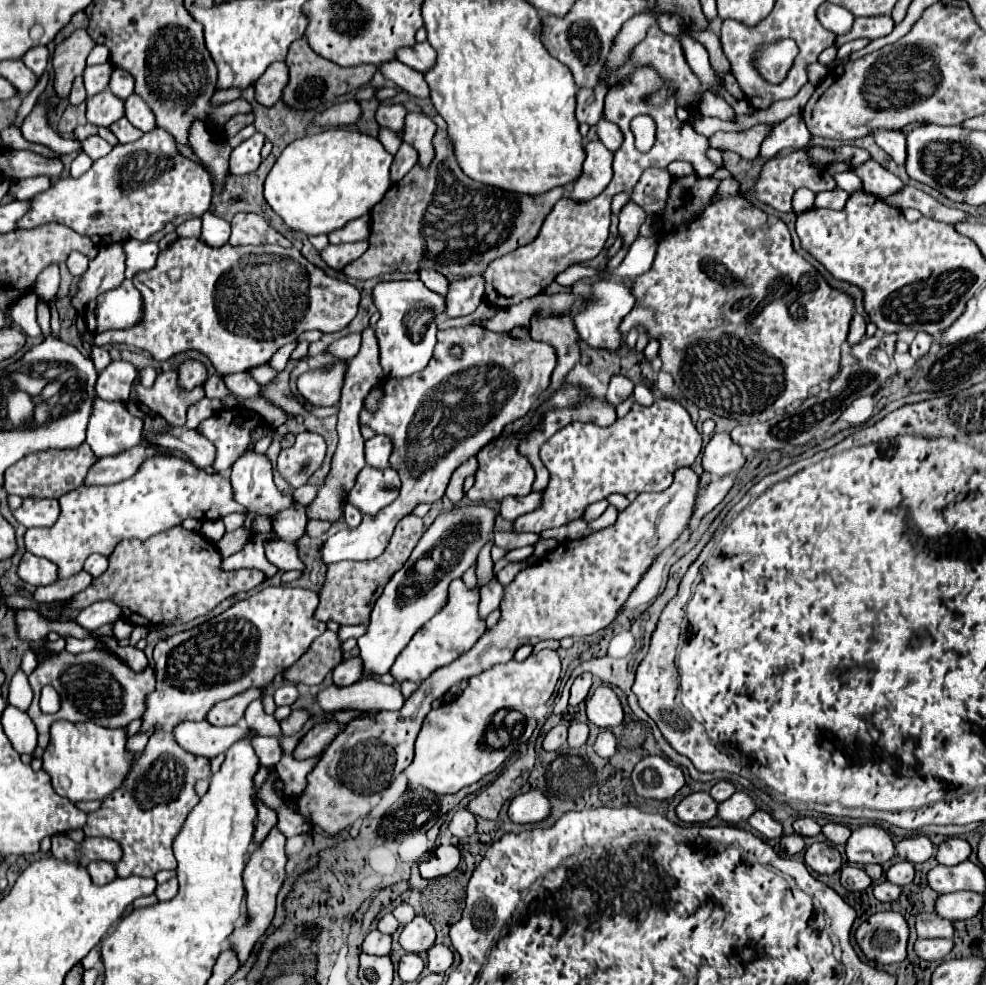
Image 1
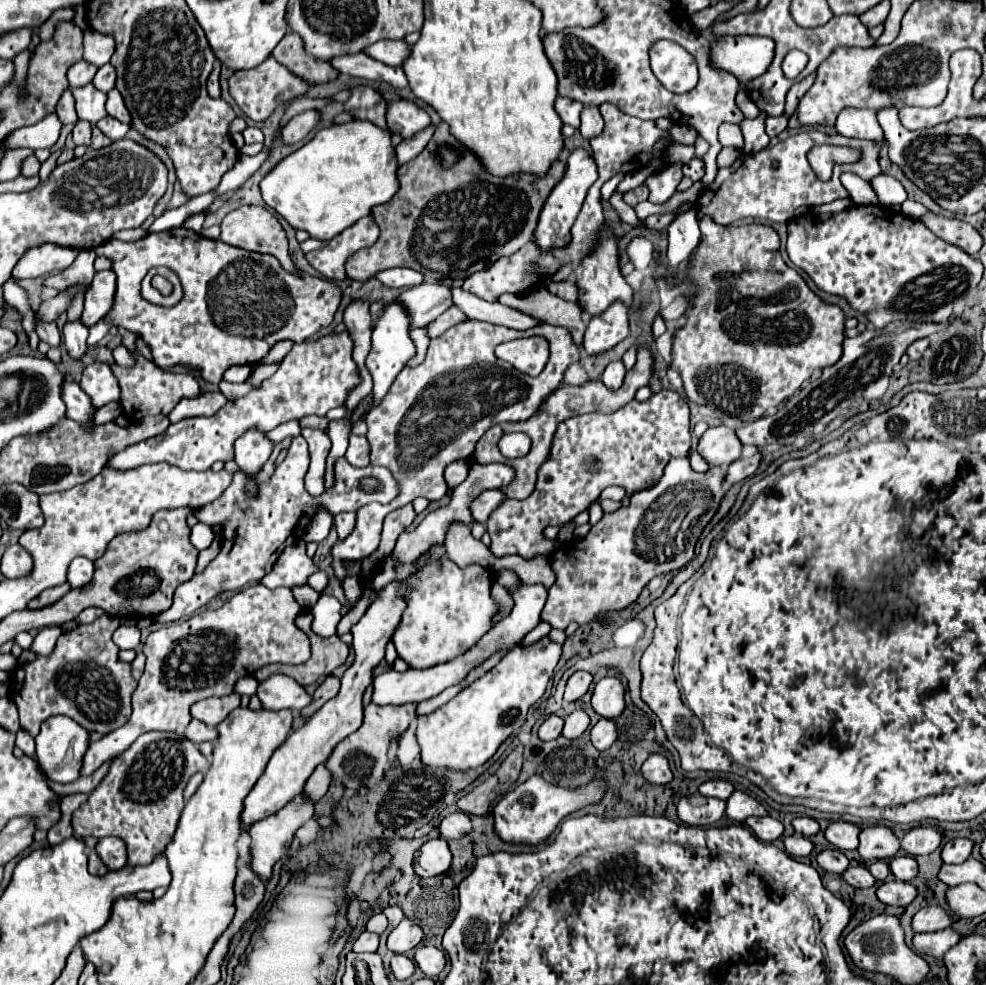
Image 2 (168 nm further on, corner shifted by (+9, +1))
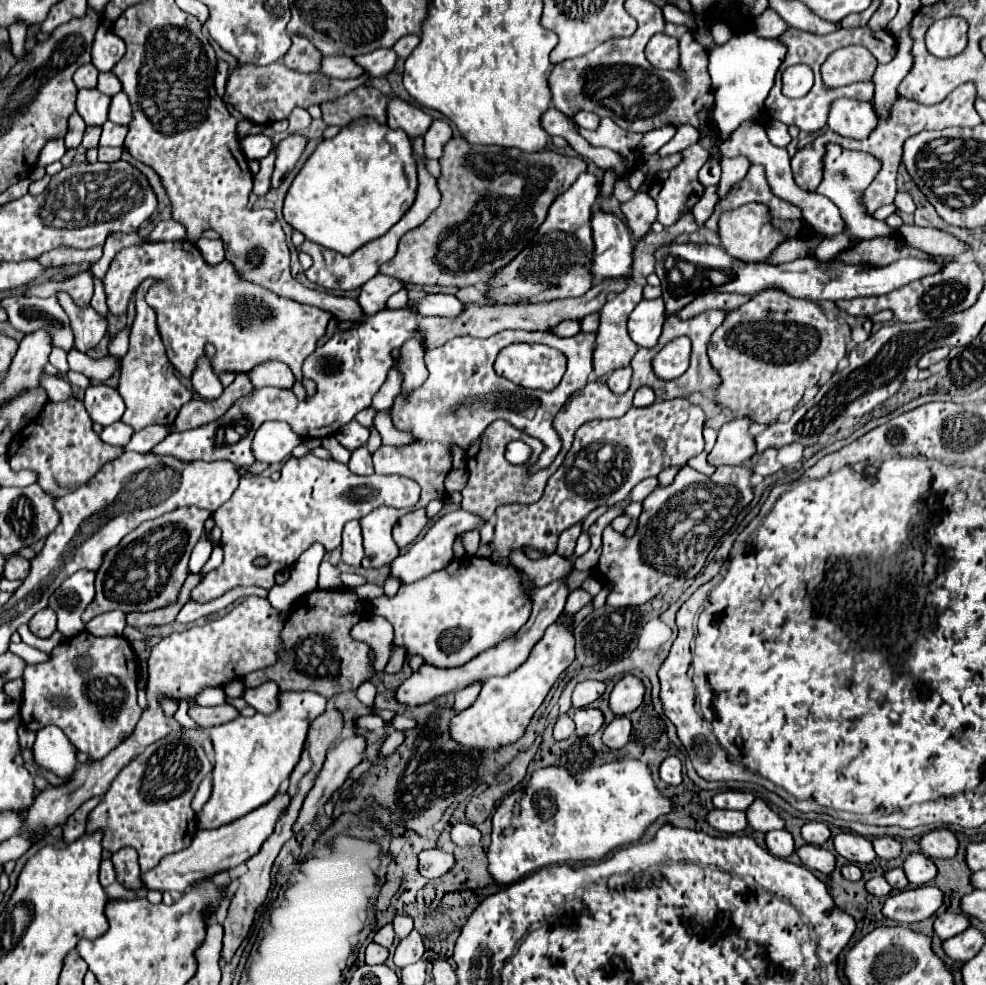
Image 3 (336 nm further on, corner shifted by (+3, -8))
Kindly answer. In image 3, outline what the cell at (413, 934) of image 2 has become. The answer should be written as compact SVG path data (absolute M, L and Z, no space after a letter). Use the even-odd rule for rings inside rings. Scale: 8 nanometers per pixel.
M411 931L405 939L399 941L397 949L395 949L395 955L393 955L393 963L403 969L411 963L417 963L421 957L423 957L425 949L423 949L423 939L417 931Z

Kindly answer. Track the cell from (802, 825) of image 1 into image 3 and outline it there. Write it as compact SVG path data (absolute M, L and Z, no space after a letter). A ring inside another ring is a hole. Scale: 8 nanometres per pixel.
M809 821L801 827L801 833L803 833L803 839L811 845L823 845L829 837L831 837L831 831L825 823L819 823L819 821Z

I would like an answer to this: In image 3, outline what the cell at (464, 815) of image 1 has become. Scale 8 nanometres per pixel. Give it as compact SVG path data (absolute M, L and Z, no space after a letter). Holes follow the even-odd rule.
M455 823L451 829L451 839L459 847L473 847L481 841L481 833L471 823Z

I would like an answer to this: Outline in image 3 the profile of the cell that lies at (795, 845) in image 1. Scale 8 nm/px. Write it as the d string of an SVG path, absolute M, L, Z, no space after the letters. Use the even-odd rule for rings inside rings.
M803 845L801 849L797 849L797 855L803 861L803 865L807 865L809 869L821 871L825 875L833 873L833 869L835 869L835 855L829 853L829 851L825 851L823 847Z

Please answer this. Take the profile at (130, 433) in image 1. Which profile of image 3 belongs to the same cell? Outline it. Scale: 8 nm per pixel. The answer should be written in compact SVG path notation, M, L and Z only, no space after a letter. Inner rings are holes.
M43 375L39 385L45 389L49 401L65 401L69 399L71 393L71 385L63 379L63 377L55 377L55 375Z

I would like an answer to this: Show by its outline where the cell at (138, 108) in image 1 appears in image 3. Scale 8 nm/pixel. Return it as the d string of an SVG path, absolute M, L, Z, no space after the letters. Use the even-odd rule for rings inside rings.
M123 91L111 97L109 121L119 123L119 125L129 125L131 123L131 105L129 105L129 99Z

